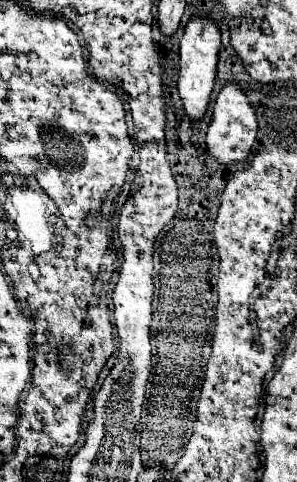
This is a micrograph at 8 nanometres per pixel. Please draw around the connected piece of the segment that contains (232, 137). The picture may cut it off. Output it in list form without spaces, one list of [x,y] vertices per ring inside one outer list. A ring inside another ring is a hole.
[[[234,82],[224,84],[222,92],[218,94],[218,98],[214,102],[212,122],[210,122],[210,128],[206,132],[206,150],[208,150],[208,154],[214,156],[222,164],[246,162],[246,158],[250,154],[250,148],[252,148],[254,140],[256,140],[256,132],[258,132],[256,112],[248,104],[246,94],[242,92],[242,88],[238,84],[234,84]]]

